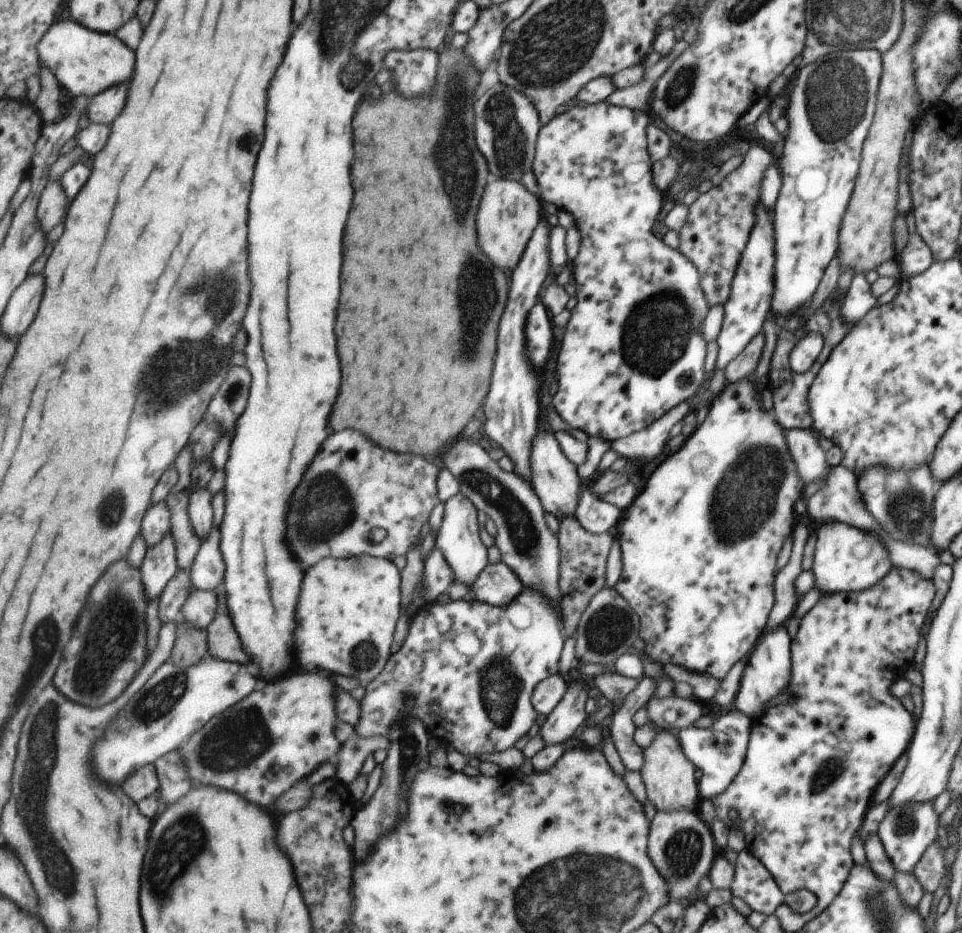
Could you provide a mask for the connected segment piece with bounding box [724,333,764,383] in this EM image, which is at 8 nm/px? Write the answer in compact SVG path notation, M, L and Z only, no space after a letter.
M763 333L755 335L747 344L745 350L725 366L724 377L727 382L741 383L743 379L747 379L753 374L761 356L761 350L763 350L763 342Z

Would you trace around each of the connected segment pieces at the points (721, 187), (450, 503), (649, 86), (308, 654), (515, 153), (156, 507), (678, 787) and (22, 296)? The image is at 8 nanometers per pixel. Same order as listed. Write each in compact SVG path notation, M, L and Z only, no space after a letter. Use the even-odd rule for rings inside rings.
M749 146L745 152L740 165L731 171L718 186L711 187L708 191L700 194L694 202L688 206L688 213L684 225L677 231L677 250L691 261L691 264L699 272L702 292L705 293L709 308L715 305L723 305L729 296L730 282L732 281L736 266L738 265L741 253L745 250L746 240L755 224L755 206L759 204L759 185L763 171L770 171L767 168L771 162L769 154L759 146Z
M460 491L444 501L444 504L443 522L436 531L435 548L443 551L456 574L456 581L463 582L470 591L467 597L472 597L472 584L478 580L481 572L489 564L489 550L479 536L479 514L471 499Z
M677 42L666 57L661 57L654 66L644 69L644 77L641 82L622 89L615 89L603 102L640 111L647 110L654 84L671 64L671 61L683 50L685 50L684 43Z
M357 556L347 560L327 558L307 570L307 580L303 582L301 602L299 602L299 628L297 654L305 666L317 666L343 676L355 676L361 682L371 682L385 670L391 658L391 646L395 636L395 626L402 614L402 571L386 558Z
M497 82L475 101L475 110L477 112L477 134L475 136L477 136L479 150L489 160L491 174L495 175L497 179L521 180L525 172L534 168L538 136L543 125L536 104L520 90Z
M167 500L152 503L143 519L141 531L148 549L172 532L172 514Z
M658 729L649 746L641 749L641 754L640 777L644 784L646 799L656 810L693 810L697 802L698 782L695 782L694 763L682 752L678 737Z
M33 274L27 278L27 284L15 292L11 304L7 306L7 316L3 316L3 332L7 336L25 334L31 322L35 320L41 300L45 294L45 276Z

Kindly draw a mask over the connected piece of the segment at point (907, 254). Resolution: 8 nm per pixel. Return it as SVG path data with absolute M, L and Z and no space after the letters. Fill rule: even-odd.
M914 232L908 236L908 241L902 252L897 256L897 266L902 278L909 278L927 270L934 261L929 247Z

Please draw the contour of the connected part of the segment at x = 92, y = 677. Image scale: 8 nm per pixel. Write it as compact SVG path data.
M119 560L119 564L111 566L109 572L101 576L55 676L55 686L65 696L71 696L71 700L79 704L101 708L115 702L127 690L149 658L147 602L141 567L131 566L129 560Z

